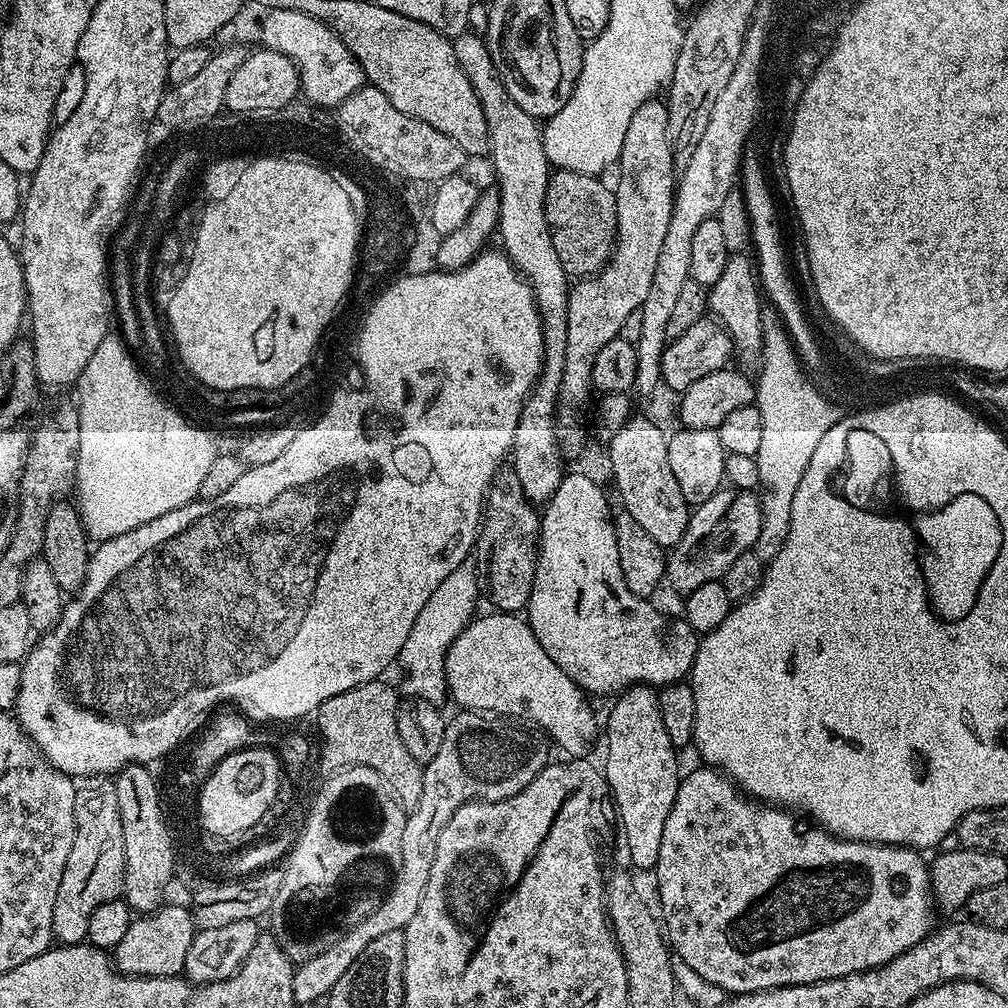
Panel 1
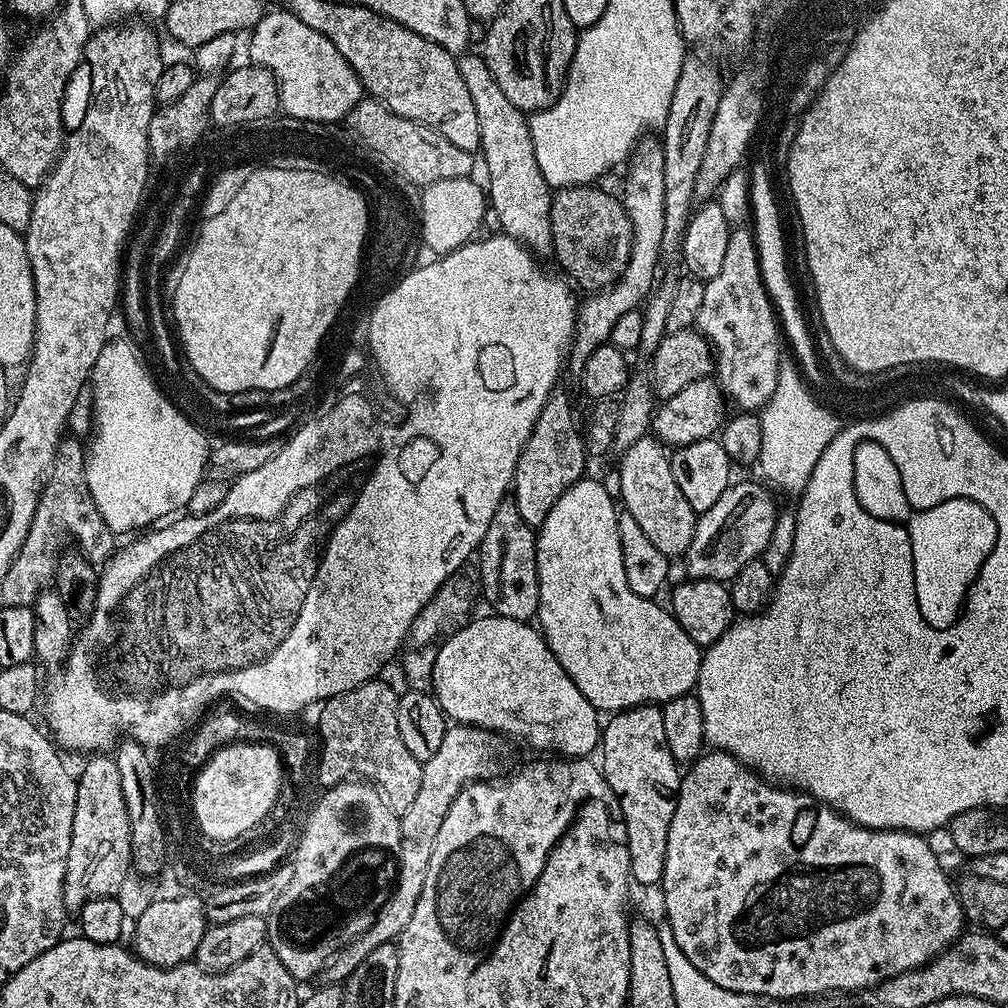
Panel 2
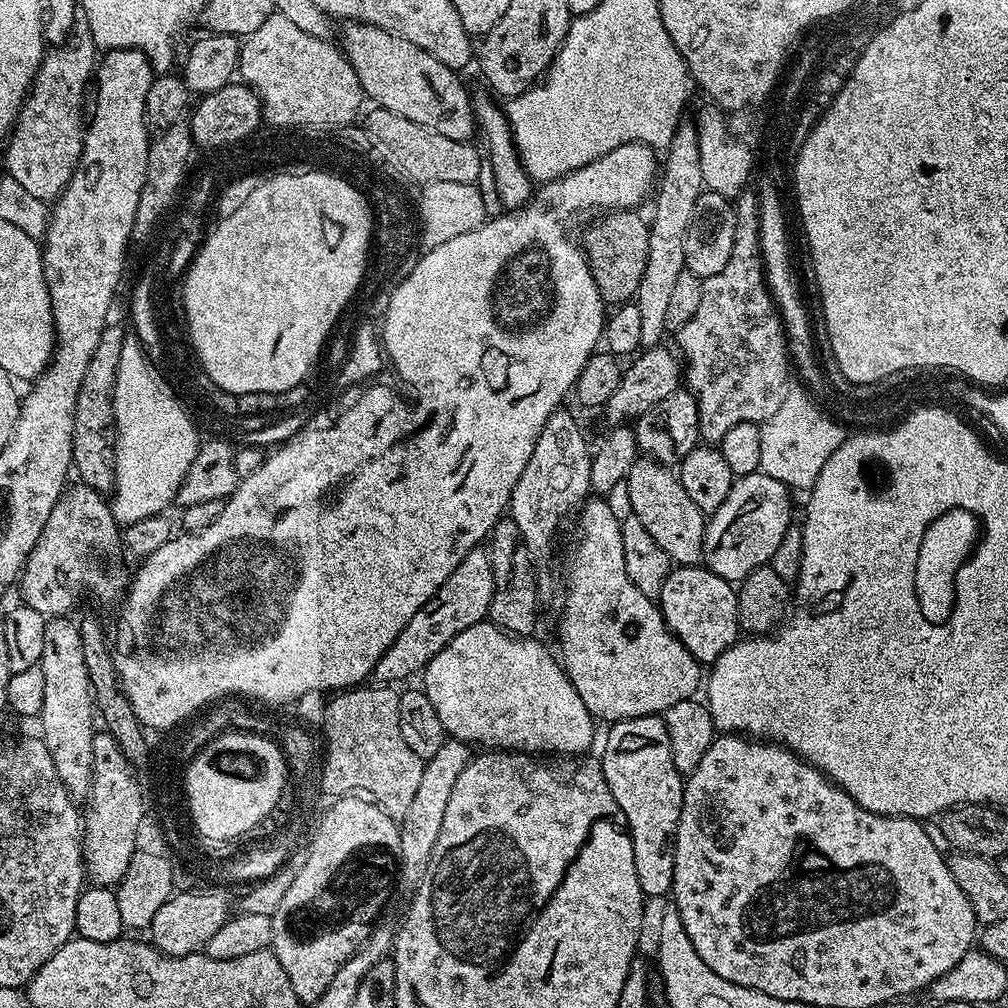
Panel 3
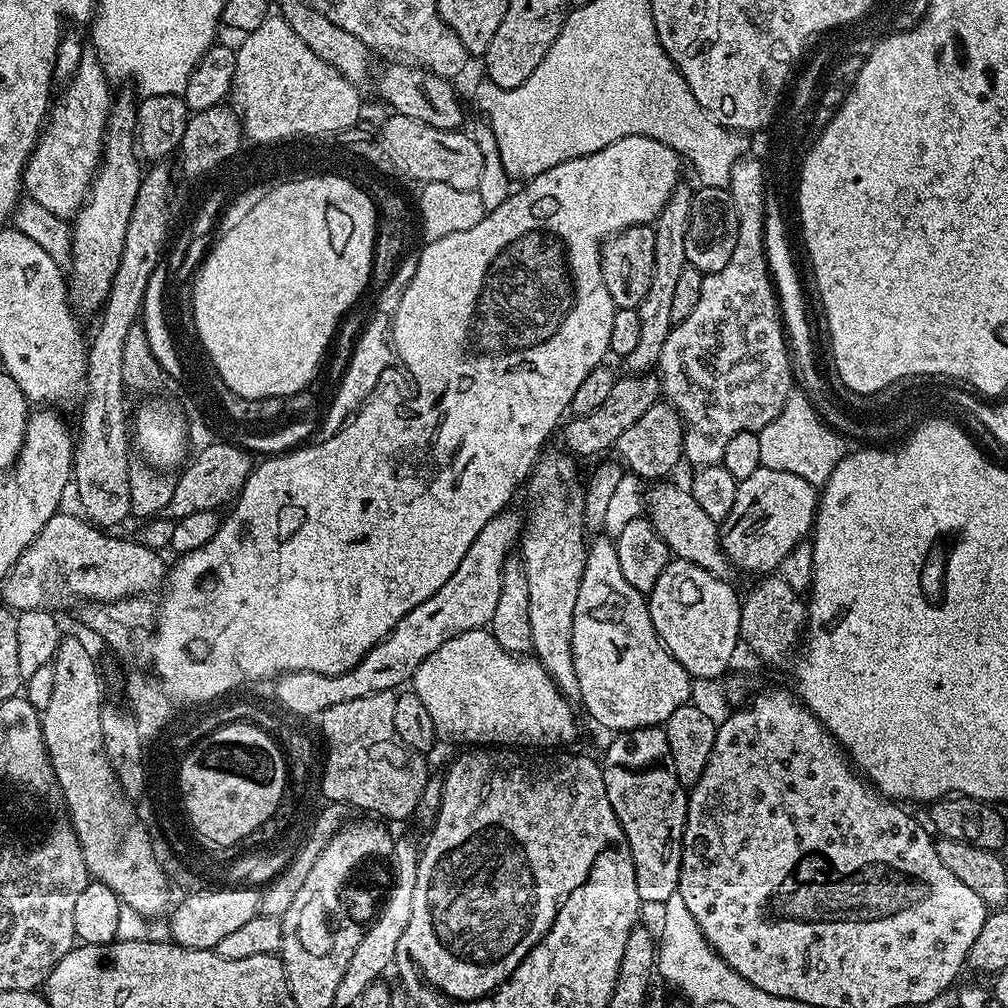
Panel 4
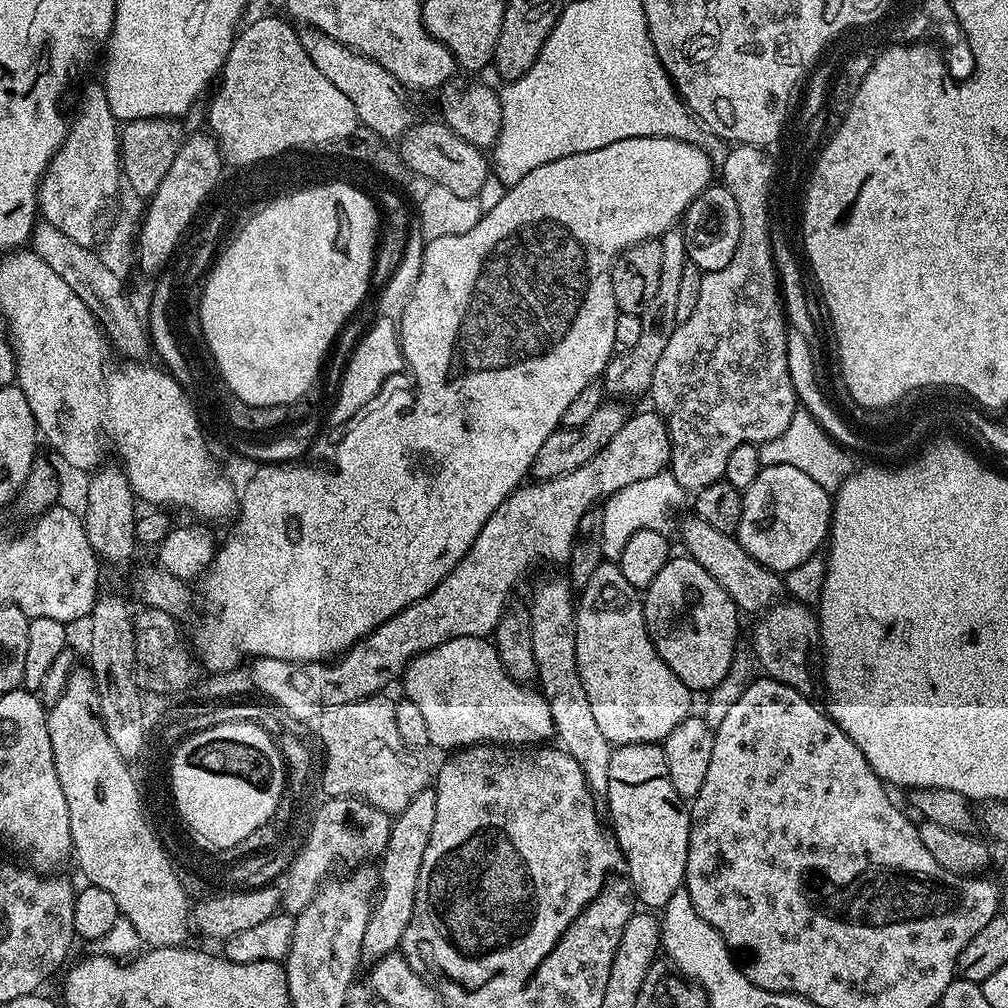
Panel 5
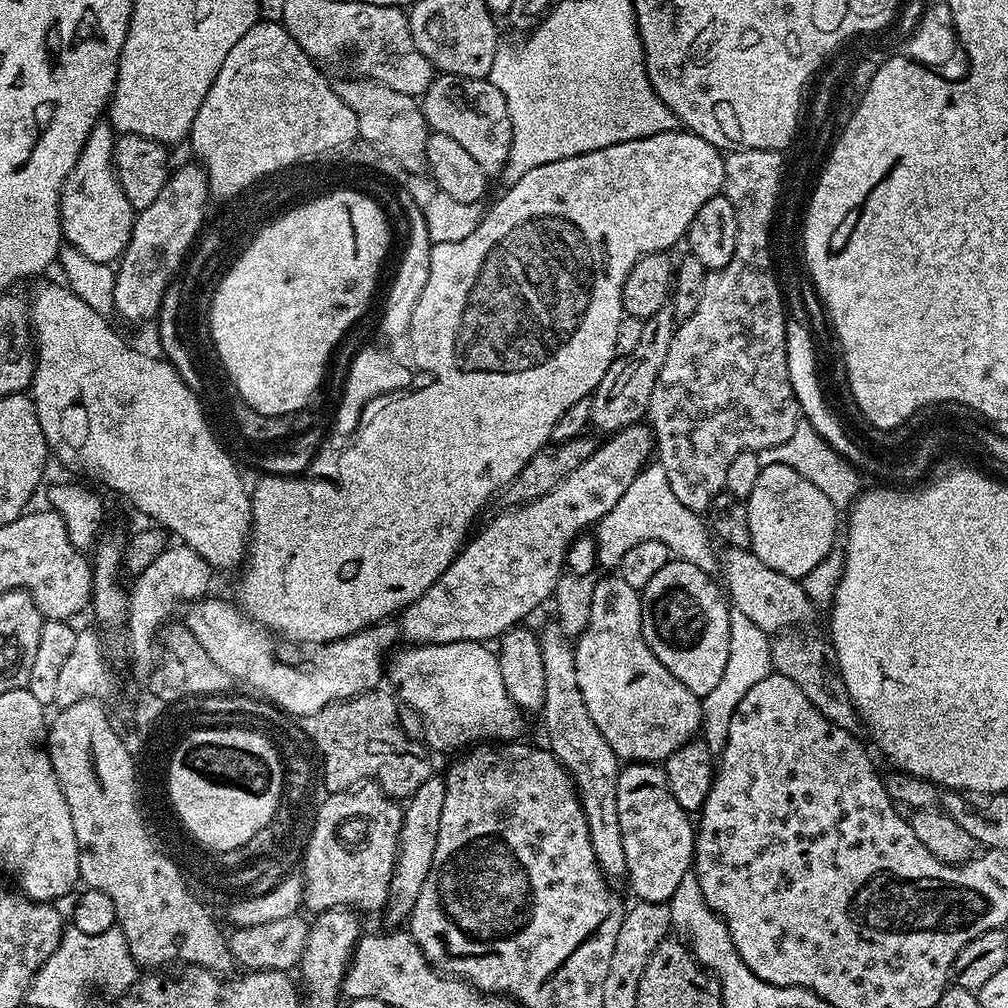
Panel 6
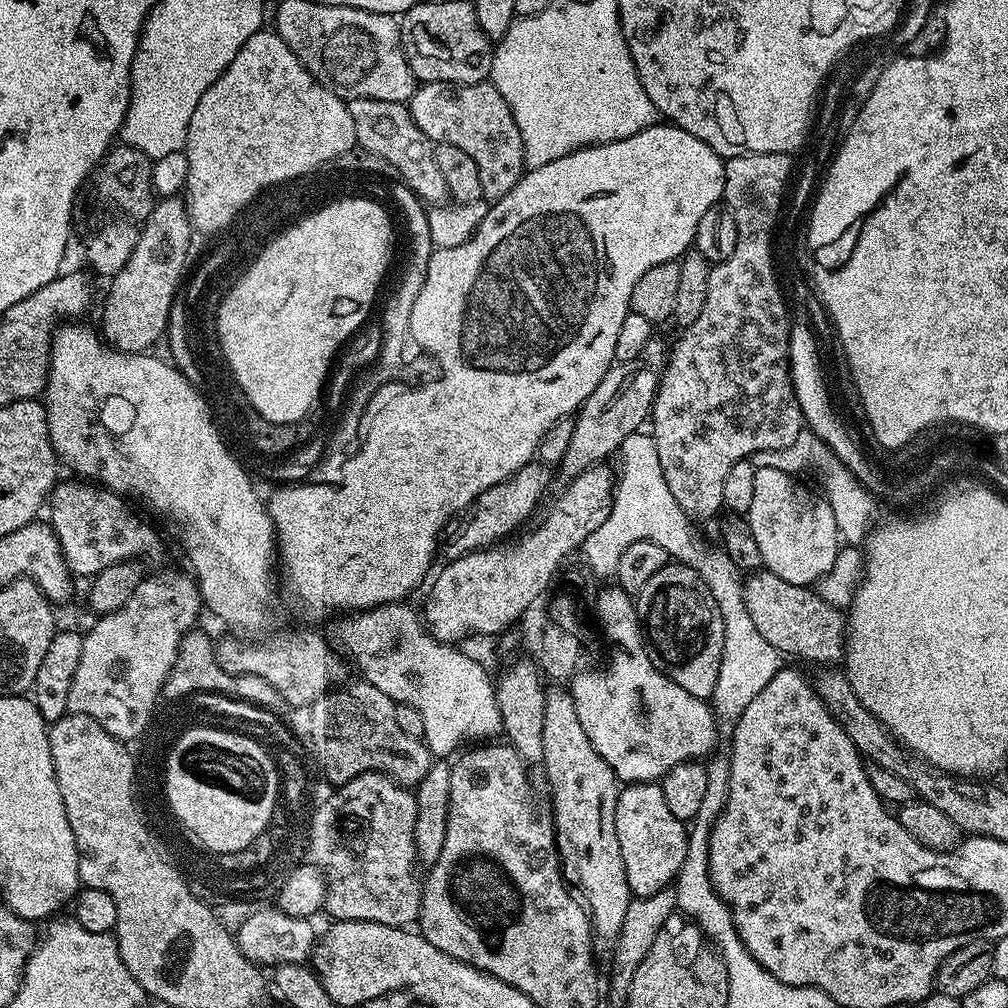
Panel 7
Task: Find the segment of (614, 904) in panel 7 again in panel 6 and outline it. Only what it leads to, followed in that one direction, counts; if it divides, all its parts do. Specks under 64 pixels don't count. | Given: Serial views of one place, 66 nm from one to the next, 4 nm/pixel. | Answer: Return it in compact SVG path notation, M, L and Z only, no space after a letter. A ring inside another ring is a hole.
M556 622L550 623L545 632L539 633L542 650L542 667L546 670L546 698L542 709L544 728L548 731L547 747L560 759L560 765L572 775L576 785L576 795L584 807L588 833L596 863L605 877L627 877L626 850L622 850L622 830L618 826L618 802L616 783L622 764L610 750L606 738L594 726L590 710L586 710L586 698L578 690L578 670L576 669L576 650L573 641L564 636Z

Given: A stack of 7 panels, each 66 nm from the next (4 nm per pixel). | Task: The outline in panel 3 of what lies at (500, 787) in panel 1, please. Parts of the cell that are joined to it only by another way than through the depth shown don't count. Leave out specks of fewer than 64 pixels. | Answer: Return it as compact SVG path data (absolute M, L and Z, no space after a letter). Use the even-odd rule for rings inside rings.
M448 738L438 750L438 754L434 754L434 758L430 758L424 765L418 791L414 793L414 798L406 809L406 814L398 822L400 826L398 872L404 875L404 880L409 886L419 884L420 879L426 874L426 866L430 862L434 842L438 842L438 830L442 830L446 802L450 802L454 782L458 782L458 774L462 774L469 759L469 745L465 741Z

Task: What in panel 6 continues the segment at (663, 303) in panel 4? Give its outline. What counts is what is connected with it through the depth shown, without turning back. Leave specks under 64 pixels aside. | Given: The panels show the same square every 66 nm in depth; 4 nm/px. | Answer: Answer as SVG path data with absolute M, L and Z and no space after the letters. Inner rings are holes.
M671 307L658 310L650 319L644 321L638 346L625 356L617 355L610 370L598 382L590 399L592 402L591 427L603 434L621 432L631 424L639 424L648 415L650 394L654 394L654 382L658 382L658 373L662 371L662 362L666 362L666 353L670 351L670 342L676 333L678 321L672 314Z

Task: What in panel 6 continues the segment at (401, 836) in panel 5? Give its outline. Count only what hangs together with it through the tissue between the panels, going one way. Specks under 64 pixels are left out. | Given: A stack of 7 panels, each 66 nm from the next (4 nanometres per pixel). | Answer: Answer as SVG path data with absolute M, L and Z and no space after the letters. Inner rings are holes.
M434 774L414 790L414 794L408 797L403 805L404 817L402 818L402 830L400 831L400 849L396 855L396 865L390 878L388 887L388 901L383 909L385 925L400 926L407 921L414 910L414 902L418 902L418 894L422 894L422 882L426 882L426 874L430 874L430 866L434 862L434 846L438 846L438 825L442 822L442 805L446 799L446 786L444 777L440 774Z

